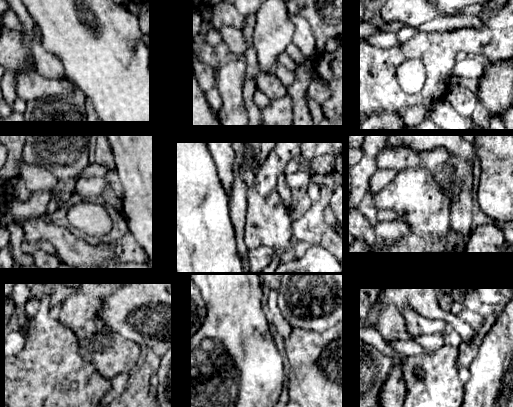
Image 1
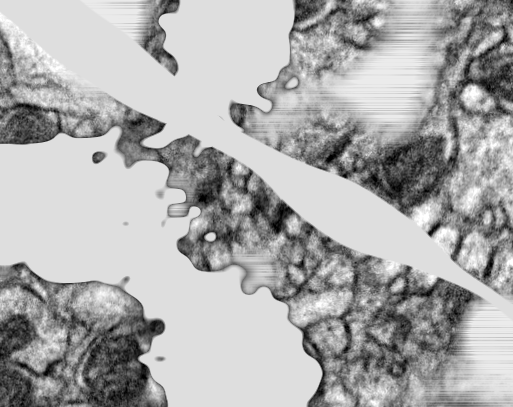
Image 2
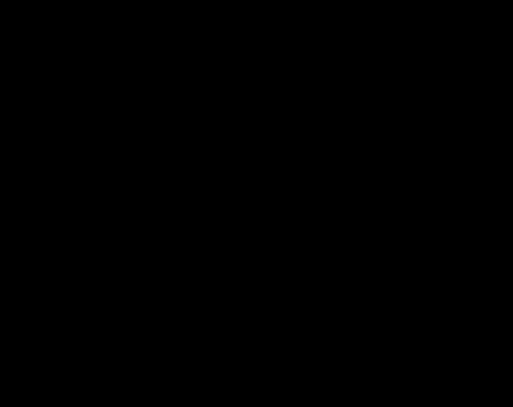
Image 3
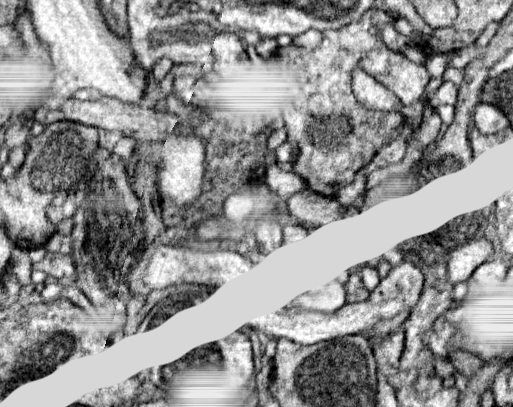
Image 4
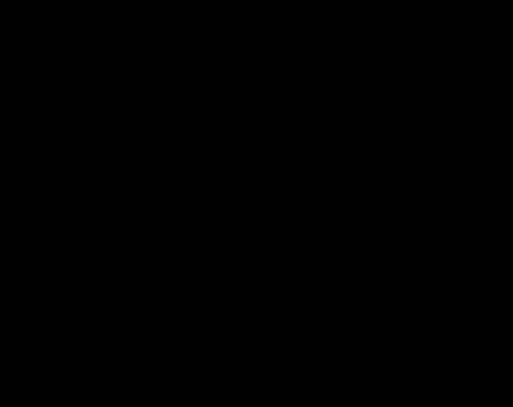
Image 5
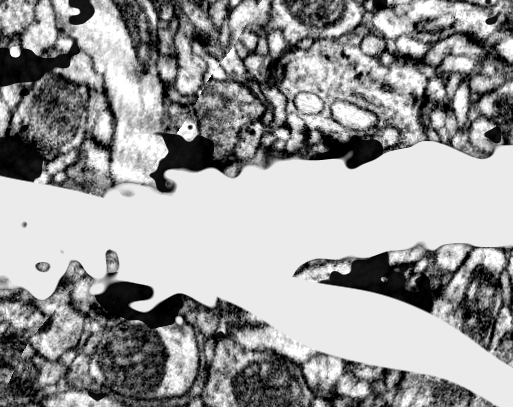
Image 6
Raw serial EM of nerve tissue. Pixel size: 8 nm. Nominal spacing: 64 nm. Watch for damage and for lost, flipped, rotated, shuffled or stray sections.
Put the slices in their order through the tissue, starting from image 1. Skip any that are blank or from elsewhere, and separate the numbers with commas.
1, 6, 2, 4

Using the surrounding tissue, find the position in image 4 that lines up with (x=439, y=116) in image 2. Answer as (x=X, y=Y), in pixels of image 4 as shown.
(x=456, y=135)

